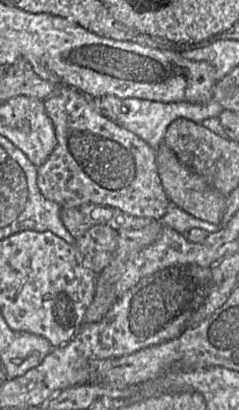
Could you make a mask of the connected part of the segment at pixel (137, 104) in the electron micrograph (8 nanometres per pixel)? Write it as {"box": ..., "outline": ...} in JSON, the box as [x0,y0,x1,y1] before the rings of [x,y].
{"box":[117,98,223,150],"outline":[[[139,98],[122,99],[122,110],[118,117],[117,124],[129,130],[143,141],[145,141],[153,150],[158,150],[163,142],[163,137],[167,127],[177,118],[185,118],[195,123],[202,123],[208,118],[217,118],[223,111],[223,107],[217,102],[208,103],[190,103],[190,102],[159,102]]]}

